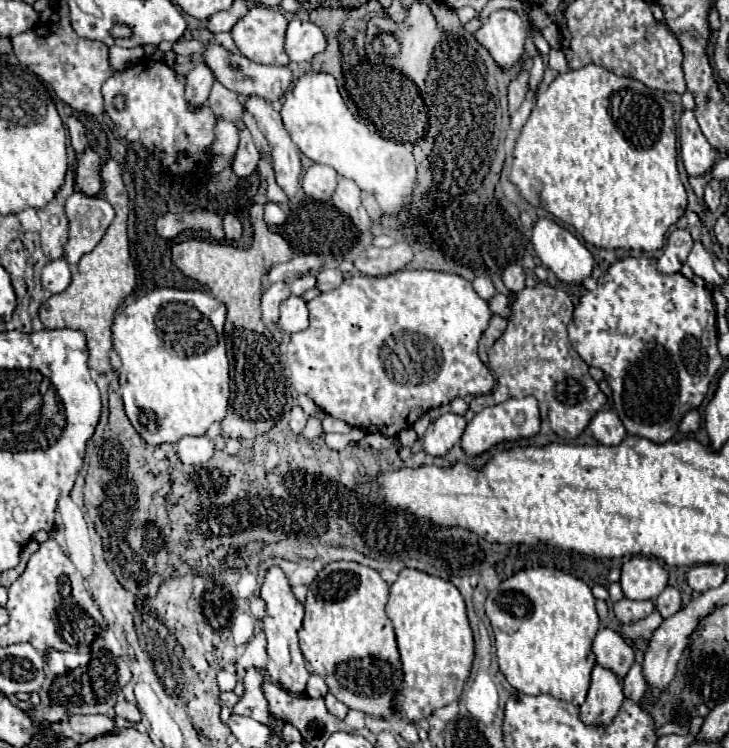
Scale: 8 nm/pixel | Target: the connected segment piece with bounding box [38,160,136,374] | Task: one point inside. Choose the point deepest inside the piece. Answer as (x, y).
(104, 278)

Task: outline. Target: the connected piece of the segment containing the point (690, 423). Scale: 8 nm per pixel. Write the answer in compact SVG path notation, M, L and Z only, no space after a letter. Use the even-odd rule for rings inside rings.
M692 410L692 412L688 412L688 414L684 416L684 420L680 422L680 432L682 432L682 434L688 434L688 432L698 430L698 426L700 426L700 414L698 414L698 410Z

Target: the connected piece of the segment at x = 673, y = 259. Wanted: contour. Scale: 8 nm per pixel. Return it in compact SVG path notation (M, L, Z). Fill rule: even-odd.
M676 228L666 242L666 248L662 252L662 256L658 258L658 270L662 274L674 274L680 272L682 264L688 258L688 252L692 250L692 236L688 230L680 230Z

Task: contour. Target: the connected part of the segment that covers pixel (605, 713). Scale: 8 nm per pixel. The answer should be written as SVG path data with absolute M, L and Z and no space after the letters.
M594 666L588 696L580 706L580 720L590 726L608 726L616 718L622 702L622 684L616 674L602 666Z

